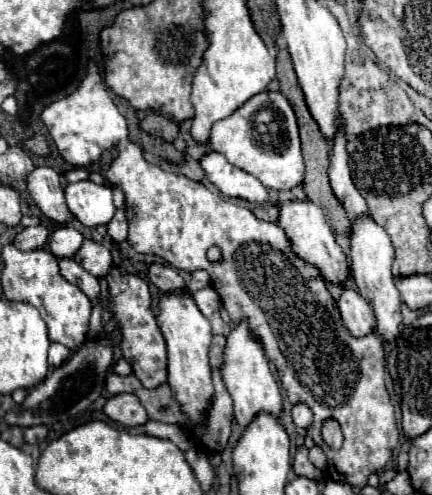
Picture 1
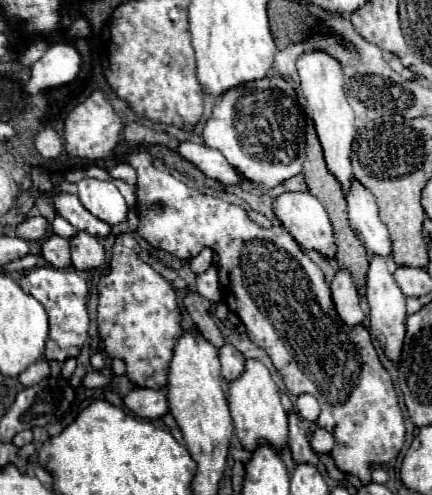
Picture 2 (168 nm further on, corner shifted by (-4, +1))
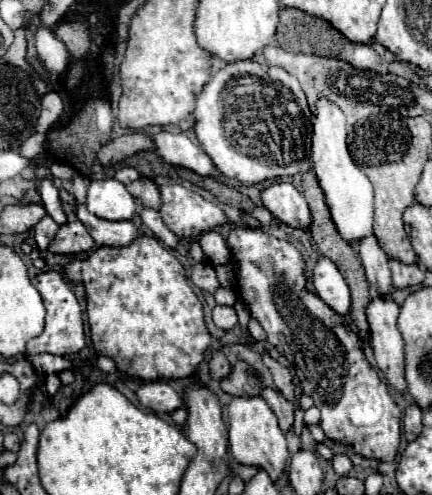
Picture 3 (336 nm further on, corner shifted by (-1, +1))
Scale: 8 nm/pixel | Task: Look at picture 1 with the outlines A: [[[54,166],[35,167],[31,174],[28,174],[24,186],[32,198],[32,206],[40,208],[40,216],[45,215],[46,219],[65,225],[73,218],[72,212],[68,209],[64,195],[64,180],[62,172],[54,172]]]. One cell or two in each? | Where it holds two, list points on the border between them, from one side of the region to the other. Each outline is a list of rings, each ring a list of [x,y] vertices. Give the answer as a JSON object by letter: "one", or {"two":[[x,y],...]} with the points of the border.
{"A":"one"}

